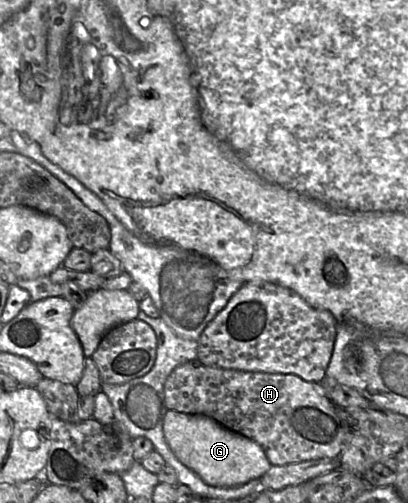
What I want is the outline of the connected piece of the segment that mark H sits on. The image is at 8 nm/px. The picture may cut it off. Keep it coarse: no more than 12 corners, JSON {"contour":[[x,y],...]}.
{"contour":[[213,368],[164,383],[271,465],[338,458],[353,431],[320,383]]}

